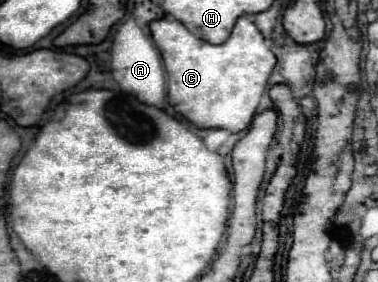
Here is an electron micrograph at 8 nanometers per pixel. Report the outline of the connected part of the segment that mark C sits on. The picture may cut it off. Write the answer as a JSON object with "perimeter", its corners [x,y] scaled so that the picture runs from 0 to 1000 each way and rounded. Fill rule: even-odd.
{"perimeter":[[[444,60],[402,74],[397,110],[444,252],[444,358],[466,379],[460,394],[524,457],[577,450],[614,472],[656,457],[730,230],[730,202],[709,174],[667,60],[635,60],[614,124],[587,160],[561,160],[513,131],[476,74]]]}

